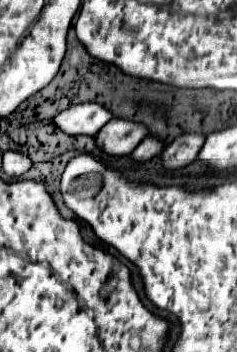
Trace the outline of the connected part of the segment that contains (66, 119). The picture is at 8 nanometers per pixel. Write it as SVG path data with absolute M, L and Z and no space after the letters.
M81 103L75 107L69 107L55 115L55 125L65 133L65 135L95 135L107 121L111 121L113 115L97 105L97 103Z

